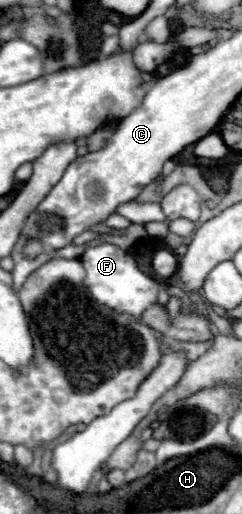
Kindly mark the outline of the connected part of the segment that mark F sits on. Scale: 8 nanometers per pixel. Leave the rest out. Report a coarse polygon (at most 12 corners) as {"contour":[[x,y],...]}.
{"contour":[[114,244],[80,260],[94,300],[138,320],[158,282]]}

